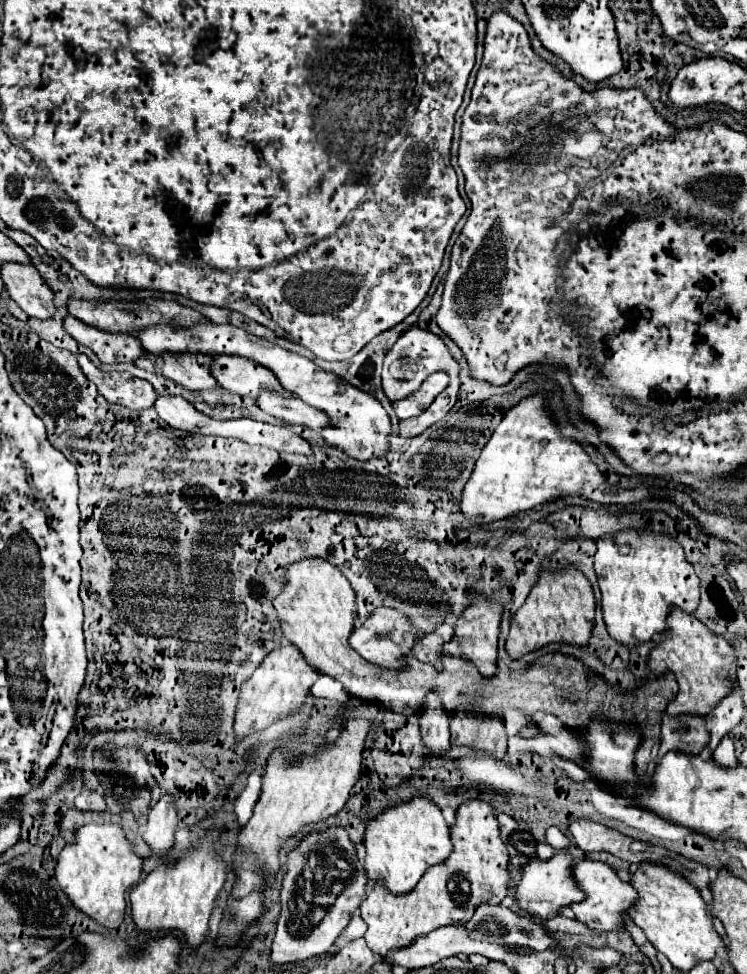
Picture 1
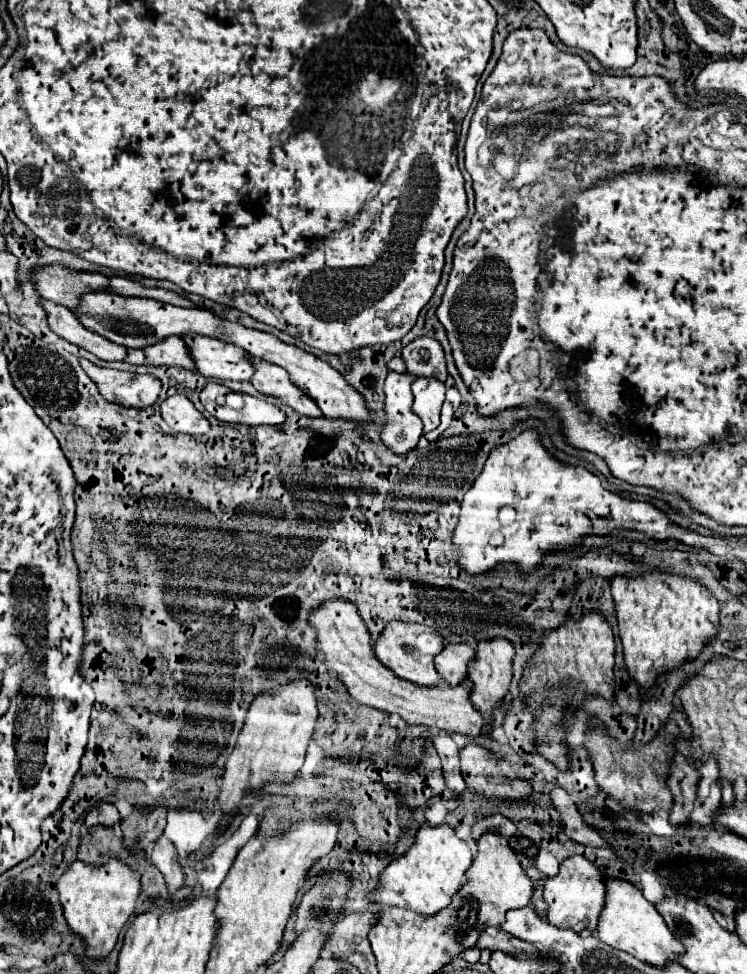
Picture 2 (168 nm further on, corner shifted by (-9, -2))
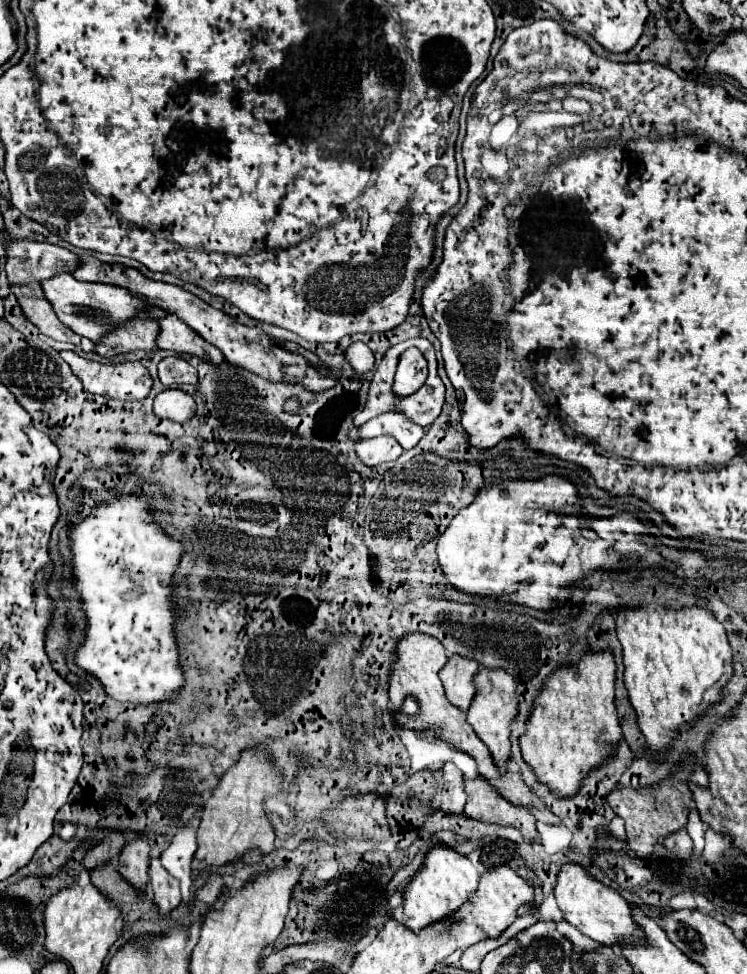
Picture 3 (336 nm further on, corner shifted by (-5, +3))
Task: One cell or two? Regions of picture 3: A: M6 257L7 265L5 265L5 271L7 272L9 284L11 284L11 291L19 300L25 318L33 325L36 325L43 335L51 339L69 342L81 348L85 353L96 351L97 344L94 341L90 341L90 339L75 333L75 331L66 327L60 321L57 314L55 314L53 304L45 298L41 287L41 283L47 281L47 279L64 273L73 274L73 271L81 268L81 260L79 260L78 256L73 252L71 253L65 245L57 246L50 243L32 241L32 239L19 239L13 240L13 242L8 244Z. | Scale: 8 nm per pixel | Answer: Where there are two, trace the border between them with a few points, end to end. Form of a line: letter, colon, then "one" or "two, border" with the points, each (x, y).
A: two, border (11, 284), (25, 284), (32, 281), (40, 284)

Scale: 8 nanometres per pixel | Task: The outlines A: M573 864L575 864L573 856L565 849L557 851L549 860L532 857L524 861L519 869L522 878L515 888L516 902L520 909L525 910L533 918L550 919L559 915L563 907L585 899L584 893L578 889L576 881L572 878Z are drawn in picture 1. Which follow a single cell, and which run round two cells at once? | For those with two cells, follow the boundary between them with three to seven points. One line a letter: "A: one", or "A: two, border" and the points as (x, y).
A: one

